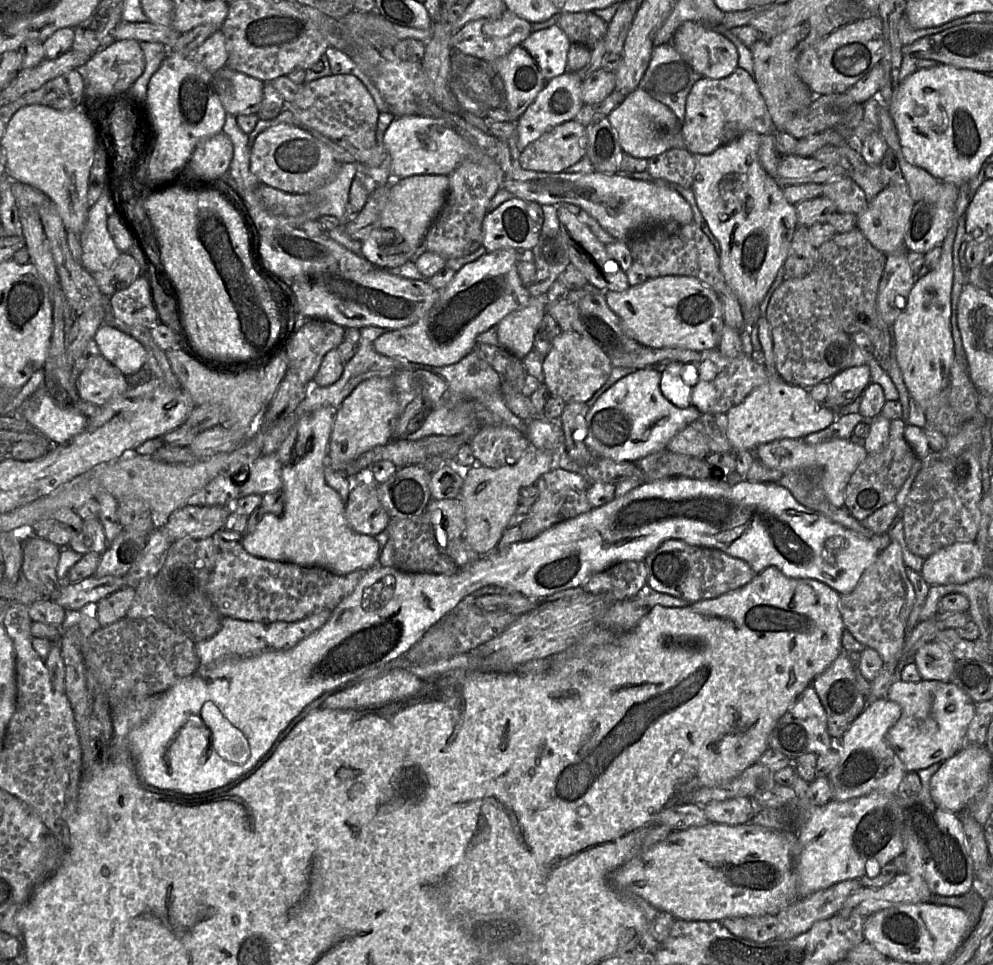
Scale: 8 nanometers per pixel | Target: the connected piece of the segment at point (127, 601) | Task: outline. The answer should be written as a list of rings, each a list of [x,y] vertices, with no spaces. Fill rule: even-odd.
[[[121,587],[101,599],[96,605],[96,615],[100,625],[107,626],[126,617],[134,597],[134,588]]]

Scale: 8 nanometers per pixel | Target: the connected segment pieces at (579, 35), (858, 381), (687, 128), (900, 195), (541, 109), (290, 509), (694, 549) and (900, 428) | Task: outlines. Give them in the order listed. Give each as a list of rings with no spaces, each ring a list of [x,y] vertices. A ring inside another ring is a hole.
[[[594,11],[563,12],[557,23],[569,37],[571,42],[593,47],[605,38],[608,24]]]
[[[868,364],[840,370],[829,381],[828,401],[836,405],[848,405],[861,396],[871,382]]]
[[[738,67],[725,78],[700,78],[693,85],[686,101],[680,132],[684,145],[692,154],[710,154],[747,131],[759,135],[775,133],[771,116],[752,74]]]
[[[897,174],[891,182],[866,208],[857,214],[857,227],[866,239],[884,255],[900,252],[905,248],[905,234],[915,202],[913,201],[906,180]]]
[[[567,70],[565,73],[552,78],[544,86],[535,100],[518,119],[517,133],[519,152],[554,126],[576,117],[584,105],[582,100],[582,83],[574,71]]]
[[[324,406],[299,414],[289,433],[281,442],[276,454],[282,468],[283,509],[279,514],[264,514],[255,530],[242,536],[242,546],[250,555],[303,567],[323,568],[336,575],[345,575],[356,570],[366,571],[378,564],[380,546],[377,539],[352,530],[345,516],[346,502],[325,481],[324,469],[328,466],[328,444],[335,412],[336,408]]]
[[[676,539],[664,541],[643,562],[647,571],[647,587],[689,603],[715,598],[738,589],[757,575],[745,561],[721,550],[694,546]]]
[[[902,417],[891,420],[886,448],[881,452],[868,454],[850,477],[846,487],[845,506],[857,520],[863,521],[882,506],[894,502],[907,480],[916,455],[905,438],[906,425]]]

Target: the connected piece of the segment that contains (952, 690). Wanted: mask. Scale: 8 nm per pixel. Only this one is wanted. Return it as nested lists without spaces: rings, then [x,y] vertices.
[[[898,680],[890,687],[886,699],[898,703],[902,709],[899,720],[889,729],[886,739],[907,772],[943,762],[963,748],[976,703],[953,682]]]

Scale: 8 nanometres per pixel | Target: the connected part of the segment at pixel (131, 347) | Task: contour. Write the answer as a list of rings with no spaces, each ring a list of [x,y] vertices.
[[[102,323],[94,339],[100,354],[126,377],[144,369],[148,355],[144,345],[129,333],[109,323]]]

